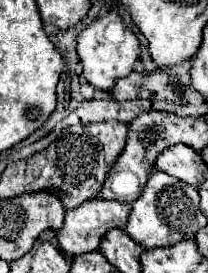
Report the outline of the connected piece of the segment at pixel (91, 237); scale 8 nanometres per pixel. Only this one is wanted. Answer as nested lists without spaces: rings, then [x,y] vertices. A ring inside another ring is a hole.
[[[89,200],[89,202],[83,202],[75,210],[67,210],[65,212],[65,224],[57,232],[57,240],[59,240],[61,250],[67,252],[67,254],[71,254],[71,256],[97,250],[99,242],[101,242],[101,238],[103,238],[103,234],[107,230],[125,228],[127,218],[129,218],[129,210],[131,210],[131,204],[111,202],[111,200]]]

